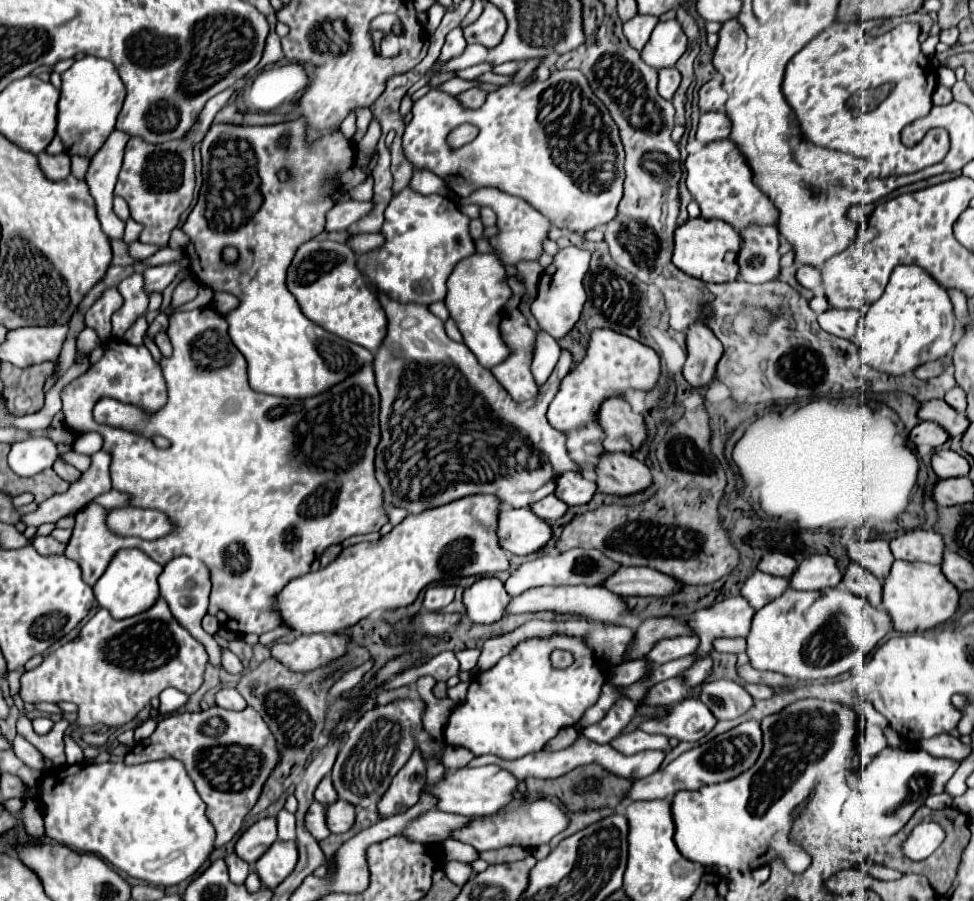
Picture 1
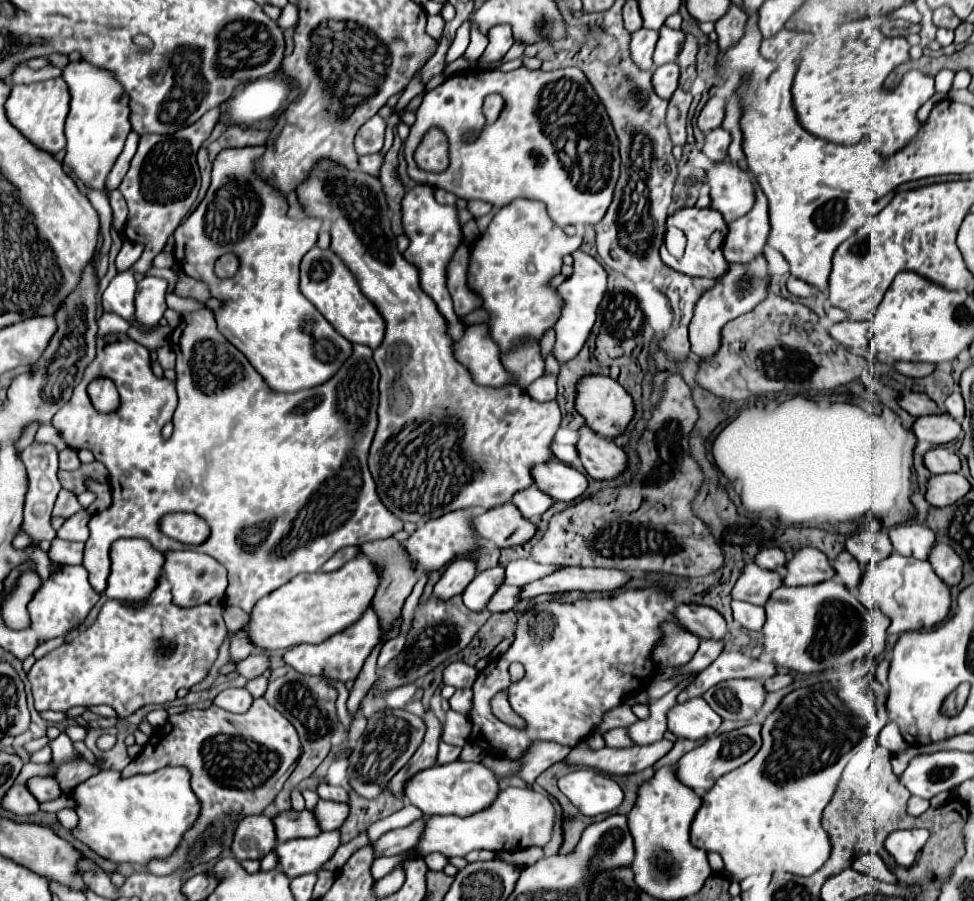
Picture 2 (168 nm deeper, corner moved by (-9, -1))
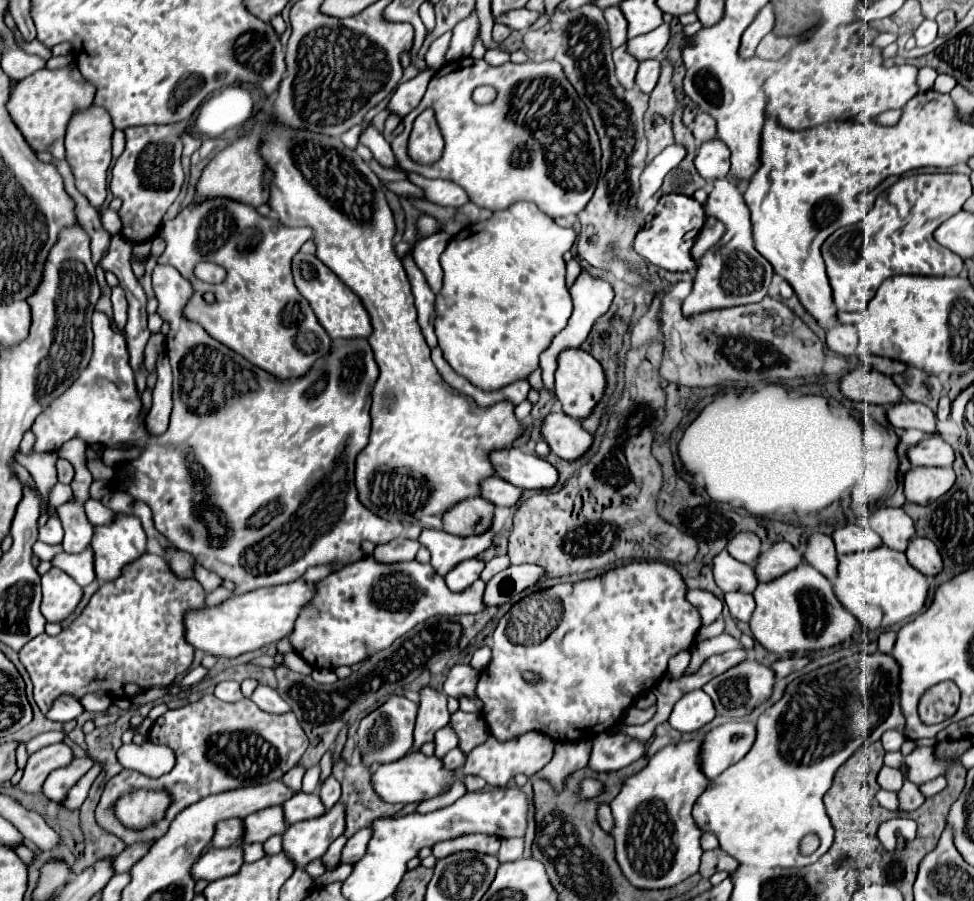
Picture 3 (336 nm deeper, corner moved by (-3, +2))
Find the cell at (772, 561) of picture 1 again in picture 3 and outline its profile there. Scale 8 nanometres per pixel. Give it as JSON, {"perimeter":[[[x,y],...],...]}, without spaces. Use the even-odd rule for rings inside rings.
{"perimeter":[[[743,532],[743,534],[737,534],[729,544],[727,544],[727,552],[737,558],[739,562],[745,562],[745,564],[755,564],[757,562],[757,556],[761,554],[761,540],[751,534],[751,532]]]}

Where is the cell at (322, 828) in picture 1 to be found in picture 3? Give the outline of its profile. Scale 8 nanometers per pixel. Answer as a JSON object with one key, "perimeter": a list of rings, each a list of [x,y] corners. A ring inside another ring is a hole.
{"perimeter":[[[273,806],[261,812],[253,812],[243,822],[245,822],[243,844],[245,842],[265,842],[269,836],[283,834],[285,828],[289,828],[283,806]]]}

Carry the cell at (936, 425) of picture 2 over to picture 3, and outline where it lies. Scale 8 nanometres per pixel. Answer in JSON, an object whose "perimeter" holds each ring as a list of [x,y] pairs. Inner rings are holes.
{"perimeter":[[[903,400],[901,404],[895,404],[887,412],[887,418],[895,428],[917,428],[917,430],[923,430],[927,434],[937,432],[935,412],[929,406],[919,404],[919,402]]]}

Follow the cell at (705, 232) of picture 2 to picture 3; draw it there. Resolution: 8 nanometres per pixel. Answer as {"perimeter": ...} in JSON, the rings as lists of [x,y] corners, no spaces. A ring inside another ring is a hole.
{"perimeter":[[[665,194],[657,202],[655,210],[645,216],[645,226],[635,238],[635,252],[659,268],[671,272],[687,272],[697,266],[697,260],[691,256],[691,248],[705,220],[705,210],[695,198],[685,194]]]}

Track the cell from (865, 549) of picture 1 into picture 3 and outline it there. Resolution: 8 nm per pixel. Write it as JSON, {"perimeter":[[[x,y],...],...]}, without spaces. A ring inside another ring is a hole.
{"perimeter":[[[859,524],[843,526],[843,528],[835,530],[831,538],[833,538],[839,554],[865,552],[865,550],[873,550],[883,544],[883,540],[871,528],[859,526]]]}

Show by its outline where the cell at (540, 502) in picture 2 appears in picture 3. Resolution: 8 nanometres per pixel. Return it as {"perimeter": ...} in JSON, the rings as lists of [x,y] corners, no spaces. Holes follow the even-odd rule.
{"perimeter":[[[497,476],[493,478],[487,478],[483,484],[481,484],[481,498],[485,500],[491,500],[495,506],[507,506],[507,508],[513,508],[523,496],[523,490],[509,484],[507,480],[501,480]]]}

